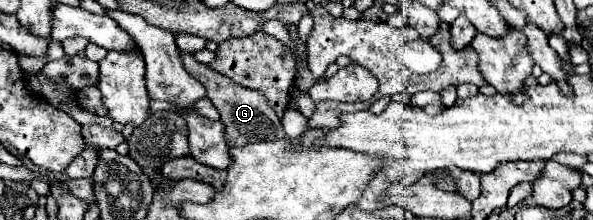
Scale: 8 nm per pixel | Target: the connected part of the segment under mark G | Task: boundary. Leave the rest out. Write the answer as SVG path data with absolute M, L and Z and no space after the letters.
M182 52L182 60L186 70L204 84L208 98L212 100L212 104L216 106L216 110L220 112L220 120L224 124L224 138L228 142L228 146L246 146L252 142L258 142L262 138L274 138L274 140L286 140L286 132L278 120L278 116L274 114L274 110L270 108L270 104L266 104L266 98L260 92L242 88L238 84L234 84L232 80L226 80L226 76L218 76L210 66L196 62L190 54Z

